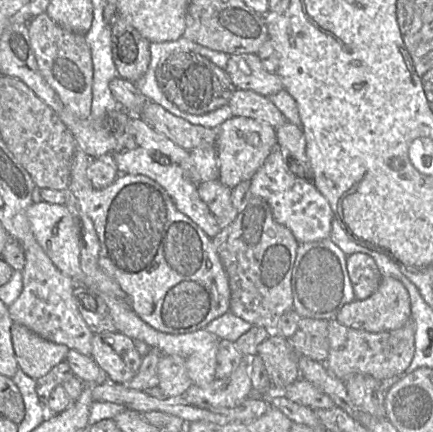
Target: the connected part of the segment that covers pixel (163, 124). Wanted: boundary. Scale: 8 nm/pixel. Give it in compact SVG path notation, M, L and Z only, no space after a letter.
M148 101L135 116L184 149L192 150L203 142L216 143L217 129L191 124L154 102Z

